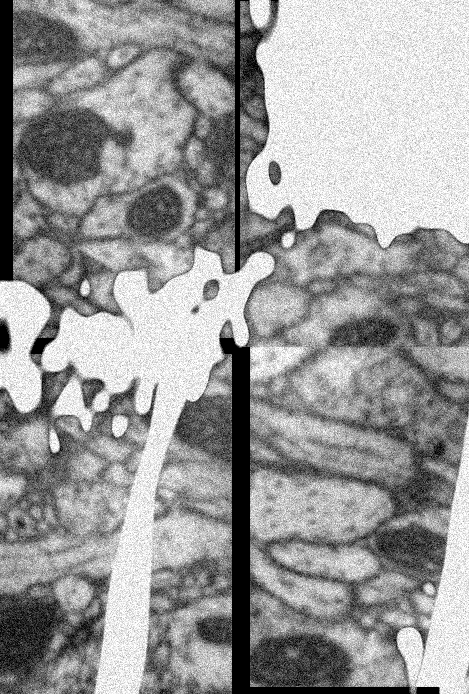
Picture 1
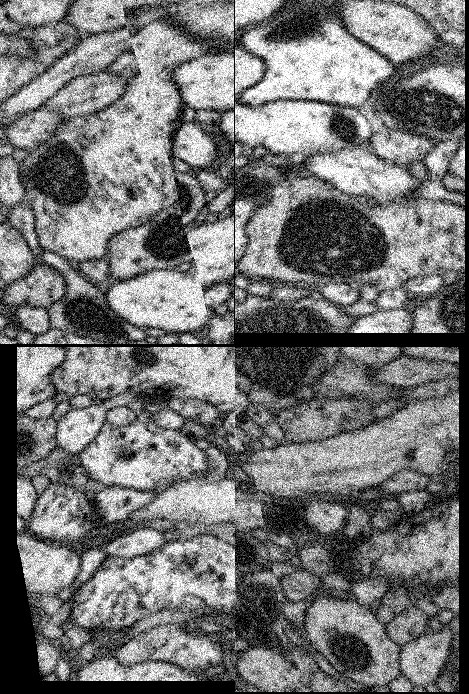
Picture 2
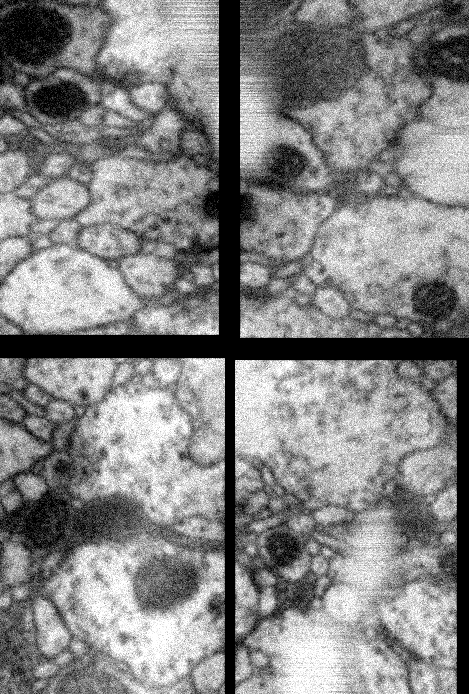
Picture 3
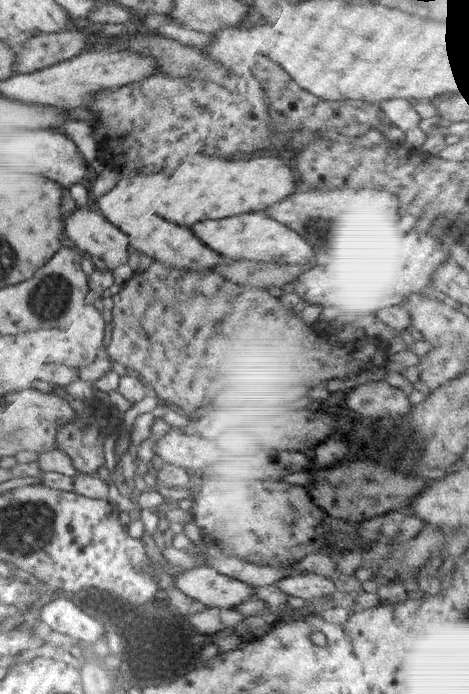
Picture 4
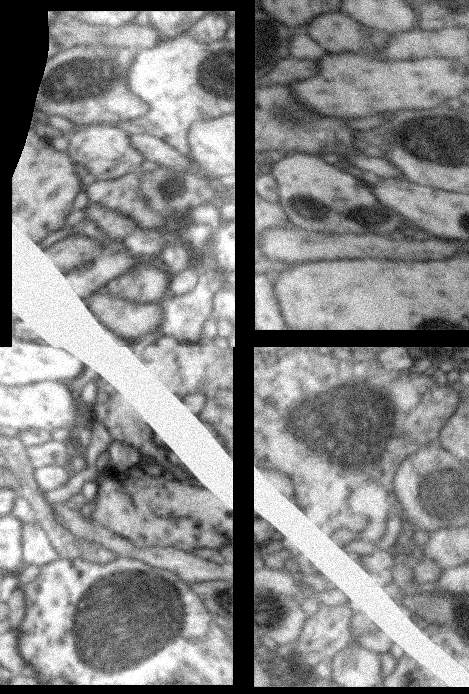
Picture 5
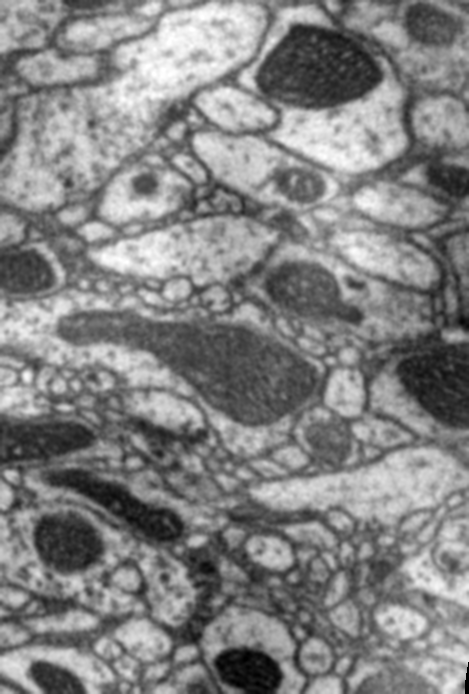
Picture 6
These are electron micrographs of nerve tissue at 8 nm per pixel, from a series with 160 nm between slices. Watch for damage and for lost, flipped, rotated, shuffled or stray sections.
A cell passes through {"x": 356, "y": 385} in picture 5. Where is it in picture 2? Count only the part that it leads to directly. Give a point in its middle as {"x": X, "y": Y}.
{"x": 275, "y": 359}

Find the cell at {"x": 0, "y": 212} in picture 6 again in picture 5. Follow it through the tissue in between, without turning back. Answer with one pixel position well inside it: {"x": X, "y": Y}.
{"x": 145, "y": 284}

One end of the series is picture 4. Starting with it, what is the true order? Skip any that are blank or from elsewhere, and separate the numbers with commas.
4, 1, 2, 6, 5, 3

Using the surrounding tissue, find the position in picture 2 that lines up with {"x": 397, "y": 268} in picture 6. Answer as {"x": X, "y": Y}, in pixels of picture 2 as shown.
{"x": 436, "y": 200}

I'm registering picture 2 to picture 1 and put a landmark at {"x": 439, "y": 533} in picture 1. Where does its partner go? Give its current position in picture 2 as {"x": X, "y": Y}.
{"x": 415, "y": 90}

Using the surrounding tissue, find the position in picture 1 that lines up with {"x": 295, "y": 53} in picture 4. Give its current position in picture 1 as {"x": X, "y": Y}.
{"x": 398, "y": 350}

